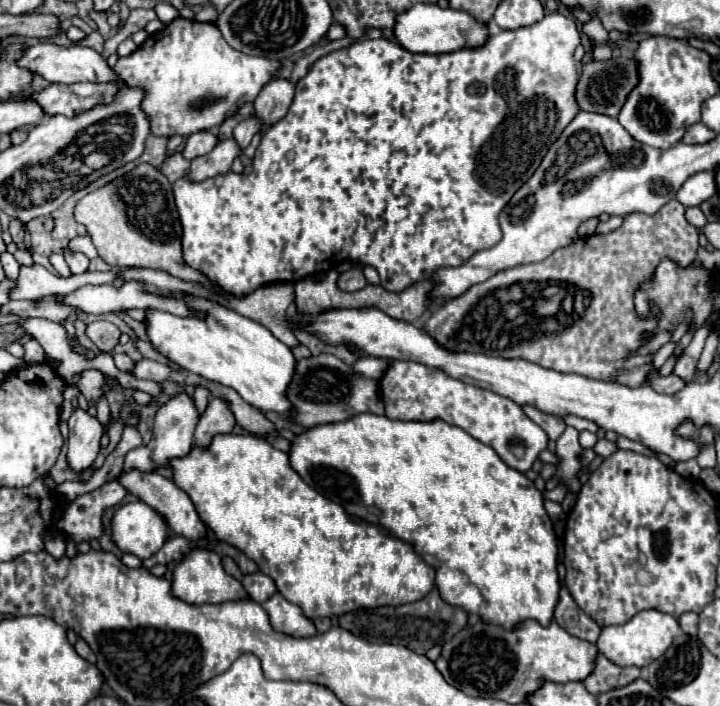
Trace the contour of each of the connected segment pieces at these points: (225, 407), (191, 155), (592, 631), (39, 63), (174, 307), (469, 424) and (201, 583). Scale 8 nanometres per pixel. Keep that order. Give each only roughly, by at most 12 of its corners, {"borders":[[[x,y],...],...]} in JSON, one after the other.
{"borders":[[[212,398],[194,432],[198,446],[236,426],[230,404]],[[212,132],[192,134],[182,148],[186,160],[208,154],[218,144]],[[560,570],[554,618],[568,634],[594,644],[600,626],[578,608]],[[36,44],[16,64],[50,82],[108,82],[92,48]],[[140,282],[84,286],[60,298],[88,314],[158,308],[190,316],[180,298],[148,294]],[[394,360],[392,420],[440,418],[518,472],[548,446],[510,398],[440,368]],[[194,550],[176,566],[172,594],[188,604],[250,600],[220,556]]]}

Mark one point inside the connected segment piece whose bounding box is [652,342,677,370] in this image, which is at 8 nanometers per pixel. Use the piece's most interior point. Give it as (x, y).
(665, 352)

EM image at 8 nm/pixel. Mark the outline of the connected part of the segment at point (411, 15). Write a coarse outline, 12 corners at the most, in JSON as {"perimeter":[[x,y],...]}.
{"perimeter":[[416,4],[394,36],[412,52],[480,48],[490,26],[464,10]]}

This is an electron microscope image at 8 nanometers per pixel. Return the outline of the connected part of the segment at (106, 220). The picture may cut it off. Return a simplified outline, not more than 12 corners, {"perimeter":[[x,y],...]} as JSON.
{"perimeter":[[140,164],[74,218],[112,268],[162,270],[226,294],[184,262],[172,184]]}

